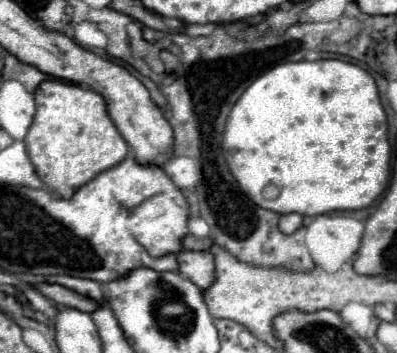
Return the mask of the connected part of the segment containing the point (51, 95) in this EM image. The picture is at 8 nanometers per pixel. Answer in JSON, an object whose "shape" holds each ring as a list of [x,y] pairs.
{"shape":[[[45,80],[35,92],[35,104],[37,114],[25,136],[27,154],[43,184],[61,198],[71,198],[79,186],[127,156],[127,142],[111,122],[101,94],[77,84]]]}

